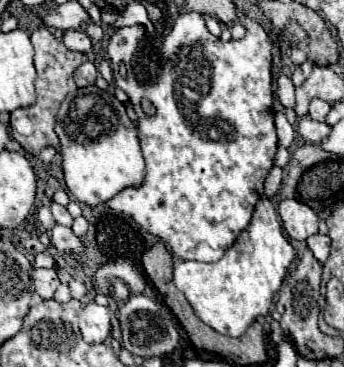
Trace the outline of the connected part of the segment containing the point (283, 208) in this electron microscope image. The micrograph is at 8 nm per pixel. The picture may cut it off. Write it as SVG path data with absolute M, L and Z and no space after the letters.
M282 200L278 204L278 214L282 218L284 230L294 240L306 240L318 232L316 212L298 200Z

